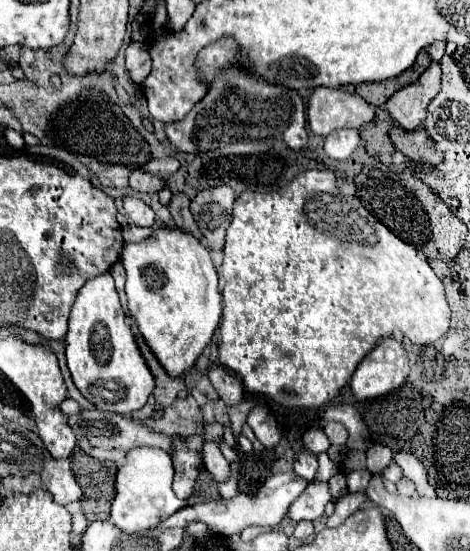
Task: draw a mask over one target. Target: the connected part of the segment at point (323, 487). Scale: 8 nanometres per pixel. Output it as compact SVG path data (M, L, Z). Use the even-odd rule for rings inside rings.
M310 483L304 493L290 505L288 517L294 521L314 521L324 515L326 503L332 501L328 483Z

